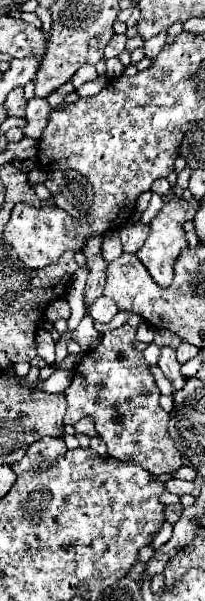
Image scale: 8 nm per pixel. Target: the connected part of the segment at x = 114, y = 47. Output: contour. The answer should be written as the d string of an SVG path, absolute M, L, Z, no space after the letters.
M113 34L113 38L109 40L109 44L105 48L105 60L113 58L113 56L119 56L119 52L125 50L125 42L127 42L125 34Z

